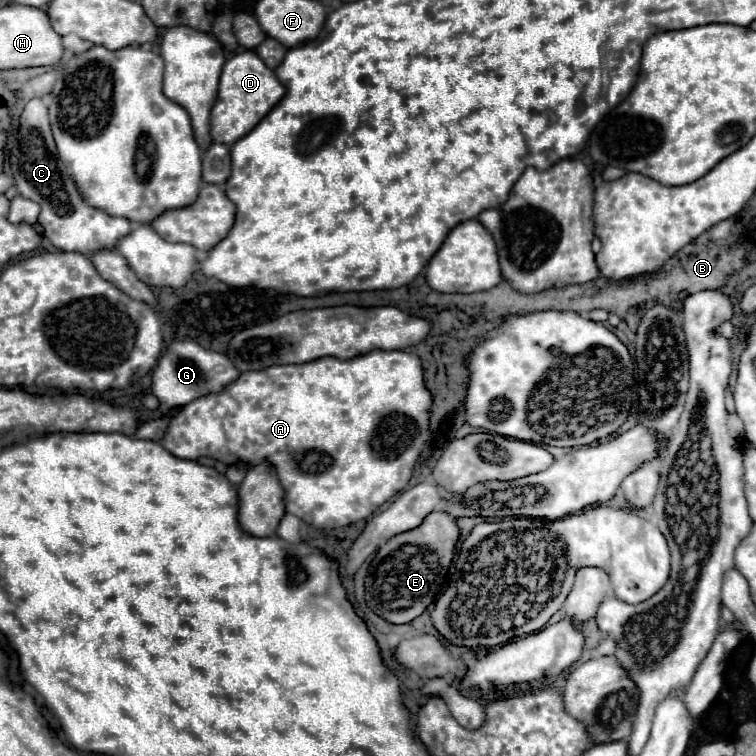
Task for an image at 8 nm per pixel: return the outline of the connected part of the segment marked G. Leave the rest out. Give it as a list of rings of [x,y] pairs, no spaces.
[[[171,340],[153,370],[153,394],[161,400],[159,410],[167,414],[173,406],[185,406],[201,396],[207,396],[209,392],[221,392],[221,388],[237,380],[239,374],[241,372],[233,368],[233,362],[225,354],[207,350],[191,340]]]

